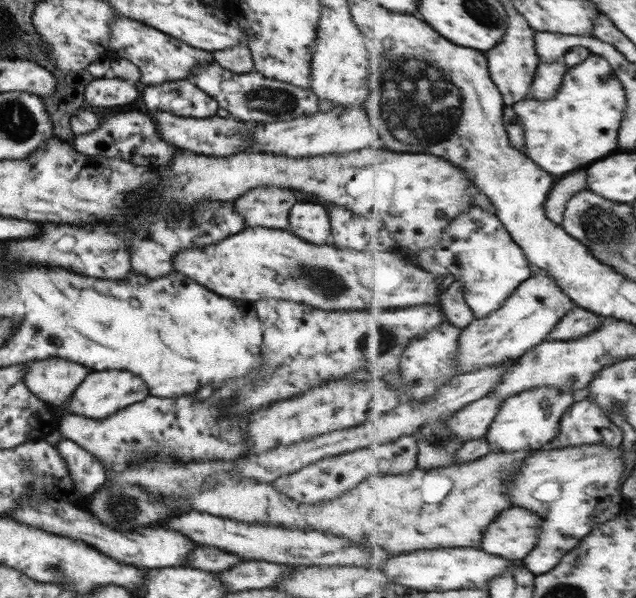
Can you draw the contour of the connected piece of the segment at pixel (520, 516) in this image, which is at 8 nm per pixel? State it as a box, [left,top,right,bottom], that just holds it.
[482,507,538,559]

